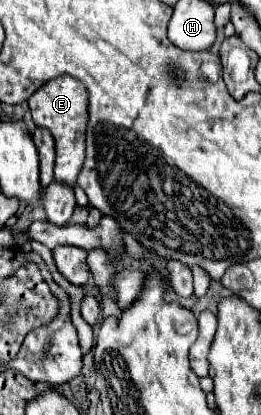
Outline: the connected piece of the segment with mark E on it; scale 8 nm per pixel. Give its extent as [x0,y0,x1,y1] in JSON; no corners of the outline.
[29,77,87,187]

